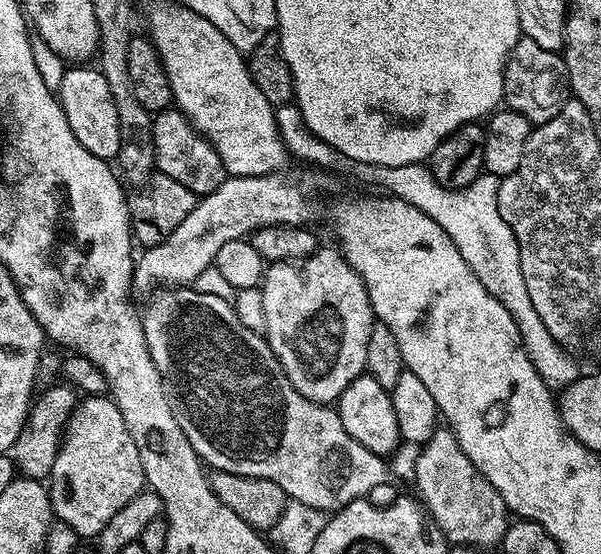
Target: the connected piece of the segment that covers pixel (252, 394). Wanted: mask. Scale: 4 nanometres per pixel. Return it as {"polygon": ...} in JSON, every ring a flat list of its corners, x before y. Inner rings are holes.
{"polygon":[[165,286,159,291,155,293,151,297,150,303,152,306,149,308,148,313,145,311,143,313,142,319,144,322,144,333,146,334,147,346,152,354,152,360,155,361,158,366,158,370,160,373,164,375,164,382,168,385,169,393,172,397,172,402,176,410,176,417,180,420,180,425,182,426,182,430,186,434,186,438,190,442,190,446,195,450,197,456,200,457,201,461,209,469,218,471,218,472,229,472,230,474,238,474,239,476,249,476,250,478,262,478,263,480,269,480,270,482,274,482,278,486,282,486,282,490,284,491,285,497,291,498,292,500,297,500,298,502,305,503,306,506,316,507,318,511,322,511,325,514,335,514,340,511,341,508,345,508,347,504,350,502,354,502,355,500,367,497,368,492,372,492,376,487,379,486,380,483,383,482,384,479,388,476,388,468,386,465,385,457,383,456,375,456,373,452,370,450,366,450,366,446,362,446,358,442,354,442,354,438,350,438,350,434,346,434,346,426,342,426,342,418,338,413,336,413,335,407,325,406,323,404,315,404,313,400,308,400,302,394,298,394,294,390,294,386,288,382,288,377,285,376,284,371,282,370,282,366,278,361,276,361,276,355,272,353,272,348,268,345,267,339,255,336,254,333,251,332,250,329,244,325,244,320,239,316,238,313,232,309,234,306,232,300,223,300,222,298,218,298,215,294,202,294,201,292,196,291,195,287,192,286]]}

